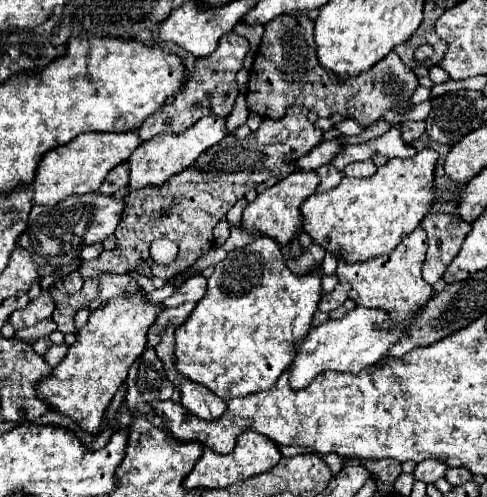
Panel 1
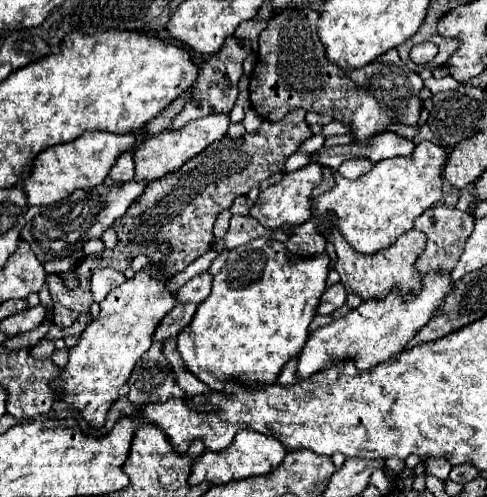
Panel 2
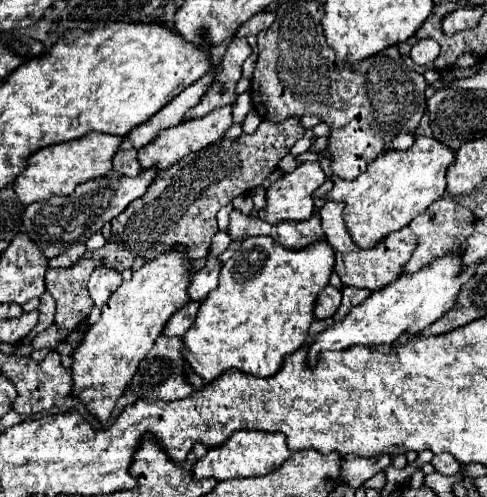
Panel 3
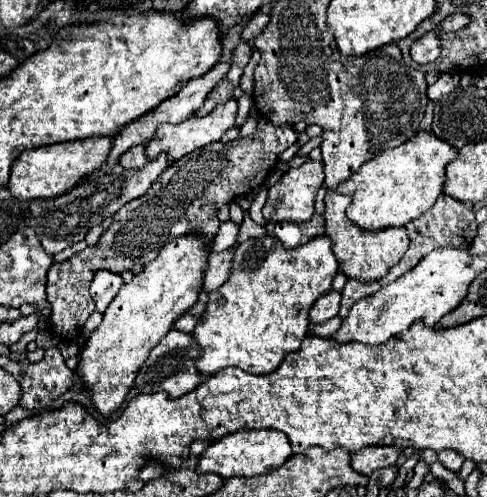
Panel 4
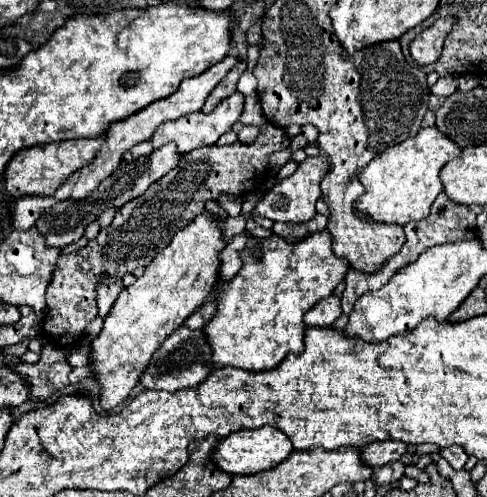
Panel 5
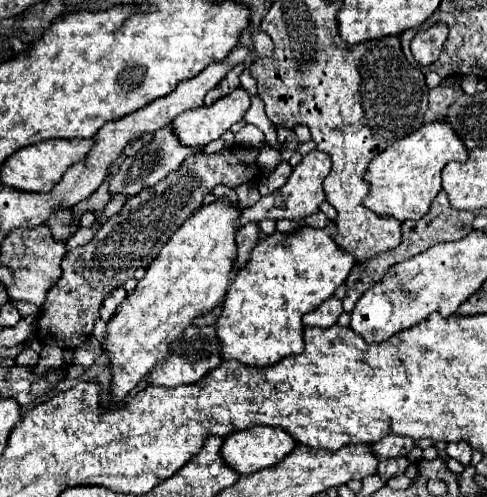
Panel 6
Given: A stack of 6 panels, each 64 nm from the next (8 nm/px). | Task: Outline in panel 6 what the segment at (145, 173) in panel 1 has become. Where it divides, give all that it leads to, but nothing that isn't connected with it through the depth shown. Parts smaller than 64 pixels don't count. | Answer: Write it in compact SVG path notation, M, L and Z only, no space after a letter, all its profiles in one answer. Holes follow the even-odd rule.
M236 88L212 106L182 112L170 122L170 128L176 132L176 138L180 138L180 144L202 148L212 140L218 140L226 130L230 130L232 124L240 122L248 106L250 94L242 88Z

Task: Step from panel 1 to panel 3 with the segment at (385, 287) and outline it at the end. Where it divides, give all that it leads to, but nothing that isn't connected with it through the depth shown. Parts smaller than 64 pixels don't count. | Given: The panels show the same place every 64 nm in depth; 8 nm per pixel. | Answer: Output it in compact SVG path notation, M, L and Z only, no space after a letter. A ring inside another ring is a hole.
M326 202L320 208L320 218L322 218L322 228L324 228L324 234L326 234L326 242L336 252L334 270L338 272L344 286L366 288L370 292L382 290L384 286L392 284L396 278L400 278L404 274L404 264L410 260L410 256L412 256L412 252L416 250L416 244L418 244L416 234L410 228L404 228L404 230L398 230L398 232L390 234L388 238L384 238L384 242L380 242L376 248L360 250L356 244L352 244L352 238L346 232L340 204L328 204Z

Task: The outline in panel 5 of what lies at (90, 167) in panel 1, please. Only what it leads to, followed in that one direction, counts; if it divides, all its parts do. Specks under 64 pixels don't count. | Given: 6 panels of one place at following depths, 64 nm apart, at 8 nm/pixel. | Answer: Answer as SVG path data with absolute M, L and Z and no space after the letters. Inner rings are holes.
M92 138L92 140L68 140L68 142L24 148L8 164L4 174L4 188L12 198L52 196L58 190L58 186L62 186L74 172L90 164L94 156L102 150L102 146L104 138Z

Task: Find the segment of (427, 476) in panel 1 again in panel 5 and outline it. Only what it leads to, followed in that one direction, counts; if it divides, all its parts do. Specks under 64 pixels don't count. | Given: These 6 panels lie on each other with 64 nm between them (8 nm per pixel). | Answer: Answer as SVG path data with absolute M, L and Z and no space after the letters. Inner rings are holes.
M460 446L442 448L442 450L440 450L440 456L442 456L442 458L446 458L446 460L448 460L448 464L450 464L454 470L462 470L462 468L464 468L464 464L466 464L466 460L468 460L466 452L464 452Z

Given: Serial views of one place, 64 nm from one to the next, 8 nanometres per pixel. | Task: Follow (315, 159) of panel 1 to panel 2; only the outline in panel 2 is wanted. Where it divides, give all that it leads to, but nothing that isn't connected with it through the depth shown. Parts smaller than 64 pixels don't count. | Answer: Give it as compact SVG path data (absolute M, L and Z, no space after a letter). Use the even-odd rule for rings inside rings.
M298 152L292 158L286 160L286 170L300 170L302 166L308 166L312 162L312 154L310 152Z

